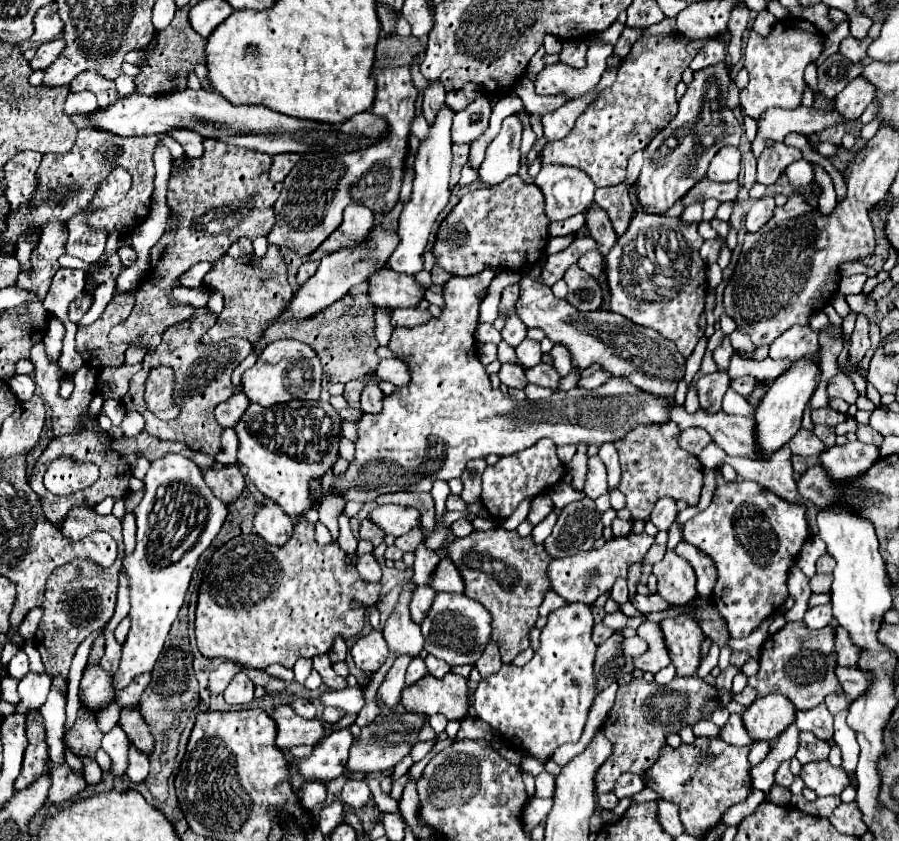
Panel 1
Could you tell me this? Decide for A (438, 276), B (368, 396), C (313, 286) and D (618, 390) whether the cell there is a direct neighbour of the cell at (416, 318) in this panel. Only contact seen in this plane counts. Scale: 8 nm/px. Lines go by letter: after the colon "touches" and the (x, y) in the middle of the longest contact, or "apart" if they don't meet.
A: apart
B: apart
C: apart
D: touches (413, 326)

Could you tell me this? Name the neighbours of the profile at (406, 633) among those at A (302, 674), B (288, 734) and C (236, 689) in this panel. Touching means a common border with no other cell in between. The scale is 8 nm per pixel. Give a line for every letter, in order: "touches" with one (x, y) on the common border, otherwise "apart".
A: apart
B: apart
C: apart

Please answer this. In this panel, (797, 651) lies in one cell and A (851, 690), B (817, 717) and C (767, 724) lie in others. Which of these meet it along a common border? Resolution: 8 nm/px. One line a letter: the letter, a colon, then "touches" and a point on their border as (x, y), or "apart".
A: touches (837, 678)
B: touches (810, 708)
C: touches (782, 695)

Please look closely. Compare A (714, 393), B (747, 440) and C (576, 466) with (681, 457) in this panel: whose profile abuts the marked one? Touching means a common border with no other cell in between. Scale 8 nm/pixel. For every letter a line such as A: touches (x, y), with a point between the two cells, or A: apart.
A: apart
B: touches (675, 424)
C: apart

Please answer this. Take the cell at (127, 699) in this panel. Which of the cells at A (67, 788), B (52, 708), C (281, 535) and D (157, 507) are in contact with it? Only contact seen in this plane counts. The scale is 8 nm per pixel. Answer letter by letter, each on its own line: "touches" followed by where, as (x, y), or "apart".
A: apart
B: apart
C: apart
D: touches (132, 680)

